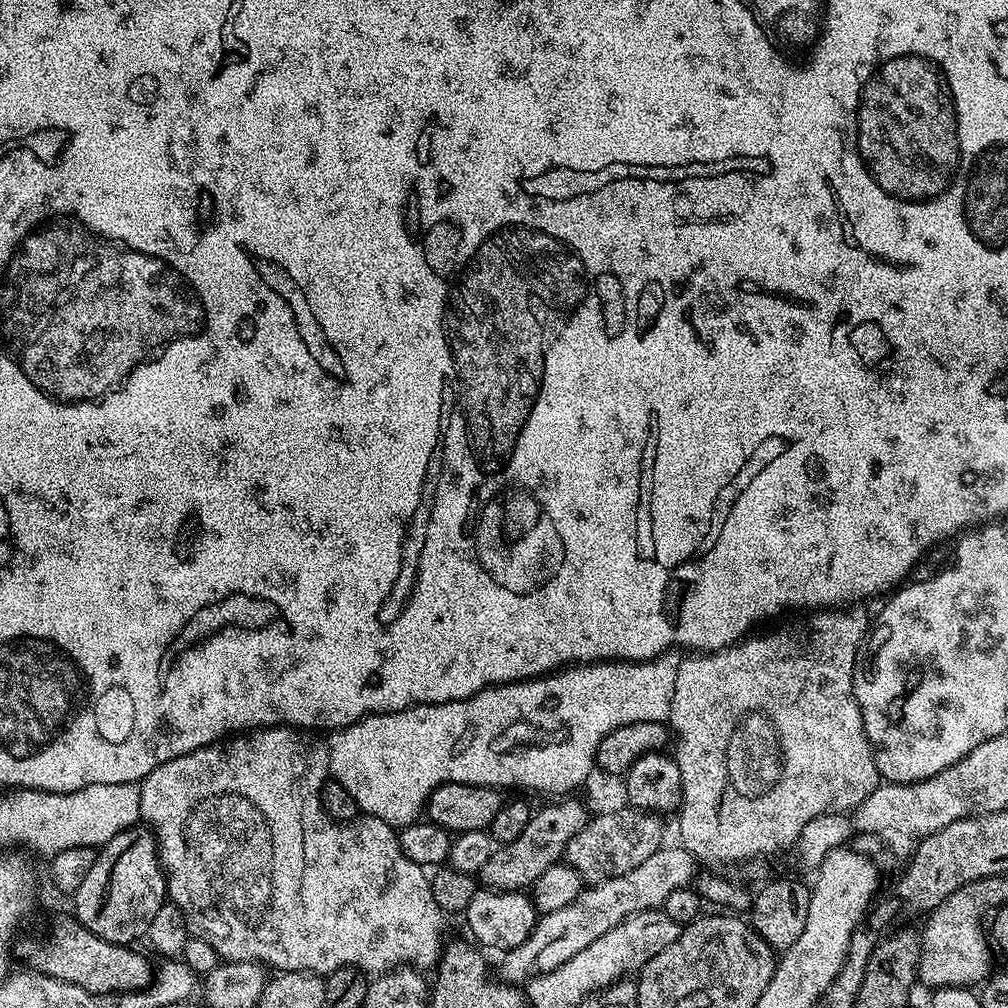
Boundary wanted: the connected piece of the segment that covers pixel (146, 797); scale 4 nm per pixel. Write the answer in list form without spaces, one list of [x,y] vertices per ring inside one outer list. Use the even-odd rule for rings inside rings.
[[[287,726],[261,728],[259,730],[249,731],[247,734],[236,734],[231,738],[225,739],[223,742],[208,744],[204,748],[194,750],[190,754],[182,754],[182,758],[168,760],[162,766],[158,766],[154,769],[154,771],[142,781],[140,819],[145,825],[151,826],[154,829],[154,835],[160,850],[160,865],[164,867],[164,875],[168,878],[167,899],[171,901],[171,903],[179,906],[184,917],[188,919],[189,925],[191,925],[199,935],[203,936],[206,942],[210,942],[210,946],[214,946],[214,950],[219,954],[221,961],[224,962],[229,960],[250,960],[257,964],[263,964],[276,972],[310,972],[313,974],[327,974],[345,966],[359,968],[360,971],[365,974],[383,974],[401,966],[415,966],[420,970],[435,969],[440,959],[440,953],[443,952],[446,943],[446,937],[444,937],[444,919],[446,919],[446,916],[445,913],[440,910],[438,903],[434,900],[429,873],[425,871],[421,865],[410,862],[410,858],[406,858],[406,854],[400,845],[397,829],[393,828],[391,824],[382,822],[373,816],[361,815],[351,822],[337,822],[324,815],[324,807],[320,801],[320,791],[322,790],[324,781],[329,779],[330,776],[328,771],[328,750],[323,739],[315,740],[312,736],[315,735],[298,728],[289,728]]]

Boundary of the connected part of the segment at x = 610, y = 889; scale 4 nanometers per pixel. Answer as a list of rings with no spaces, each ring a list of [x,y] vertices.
[[[661,846],[642,866],[634,866],[626,874],[618,874],[614,878],[585,887],[583,892],[570,902],[570,906],[562,906],[562,910],[543,913],[537,919],[536,928],[522,942],[522,946],[514,946],[503,953],[500,959],[500,972],[509,984],[524,986],[533,977],[546,974],[561,966],[580,950],[585,950],[595,939],[602,937],[624,919],[642,911],[659,909],[674,894],[674,890],[689,887],[697,879],[698,860],[691,856],[682,846],[668,848]]]

